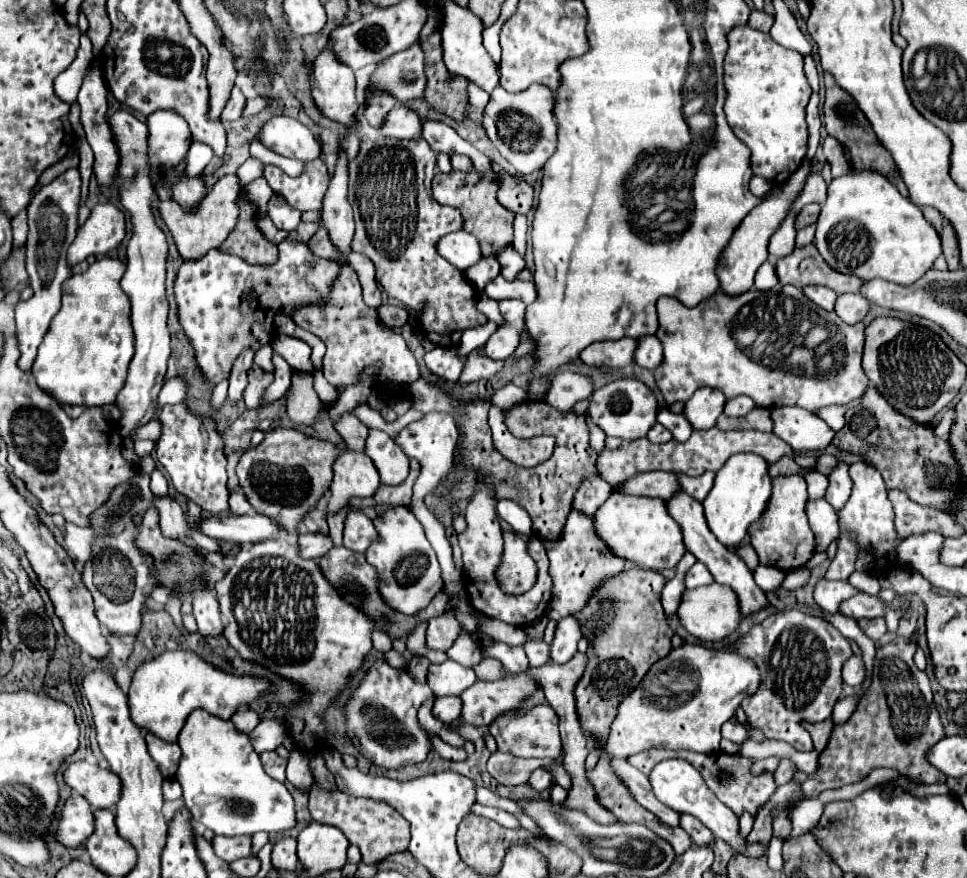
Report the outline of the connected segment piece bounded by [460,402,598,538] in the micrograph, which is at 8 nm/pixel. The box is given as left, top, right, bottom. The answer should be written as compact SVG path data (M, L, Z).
M474 402L466 408L466 414L460 418L462 432L466 434L462 442L464 464L474 472L484 472L490 476L490 480L496 486L498 500L508 498L518 502L530 514L532 530L538 532L536 534L538 538L558 538L568 518L568 510L572 510L576 486L580 486L584 478L598 476L596 470L598 454L590 448L590 430L586 426L584 416L574 410L560 412L554 406L548 406L546 402L520 402L514 404L510 410L504 410L506 426L514 436L532 438L532 436L550 434L556 438L556 448L552 458L548 458L546 462L534 468L520 468L494 450L490 426L488 426L488 410L490 406L486 402Z

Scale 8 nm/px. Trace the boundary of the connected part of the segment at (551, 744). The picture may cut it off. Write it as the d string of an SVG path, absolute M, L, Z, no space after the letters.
M534 706L530 710L520 710L520 714L502 714L490 726L490 734L496 738L500 752L512 752L518 758L554 758L562 754L560 732L558 732L558 714L548 706Z

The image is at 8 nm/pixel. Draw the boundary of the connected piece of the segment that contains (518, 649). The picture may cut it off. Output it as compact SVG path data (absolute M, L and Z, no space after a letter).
M494 642L486 652L484 656L492 656L492 658L498 658L506 670L510 672L524 672L528 668L528 658L524 654L524 648L522 646L508 646L508 644L500 644L500 642Z

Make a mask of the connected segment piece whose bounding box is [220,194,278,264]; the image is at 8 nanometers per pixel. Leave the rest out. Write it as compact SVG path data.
M242 194L236 204L240 206L240 218L220 248L228 254L244 258L248 264L274 264L278 248L260 232L256 210L252 210L252 204Z

